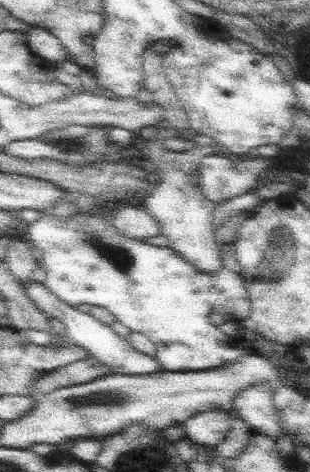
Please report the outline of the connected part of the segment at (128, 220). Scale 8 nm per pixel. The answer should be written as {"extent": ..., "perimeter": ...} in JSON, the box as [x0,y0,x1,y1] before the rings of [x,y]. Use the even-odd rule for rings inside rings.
{"extent":[113,204,161,241],"perimeter":[[[145,204],[123,206],[115,214],[113,225],[117,229],[117,233],[123,233],[123,235],[139,241],[161,235],[161,225],[147,211]]]}

